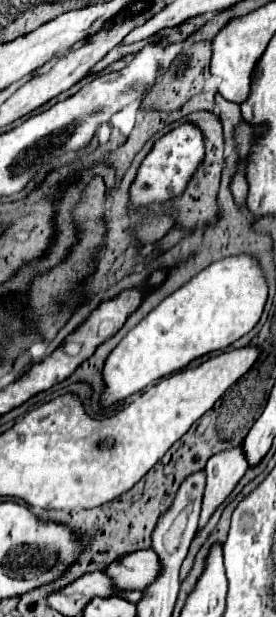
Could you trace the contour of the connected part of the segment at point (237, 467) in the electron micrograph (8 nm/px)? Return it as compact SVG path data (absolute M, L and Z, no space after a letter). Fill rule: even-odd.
M232 446L228 450L222 450L214 454L206 464L206 492L202 502L202 514L200 514L200 528L208 522L212 512L218 504L224 502L224 498L234 490L238 480L244 476L248 468L244 446Z

